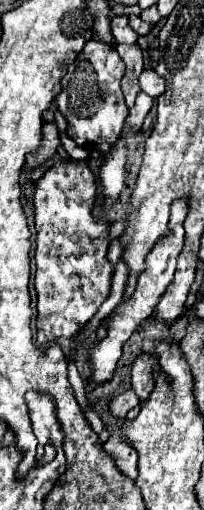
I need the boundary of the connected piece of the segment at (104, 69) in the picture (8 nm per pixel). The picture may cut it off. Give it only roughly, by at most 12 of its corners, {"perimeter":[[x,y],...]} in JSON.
{"perimeter":[[89,39],[55,103],[83,147],[127,119],[117,51]]}

